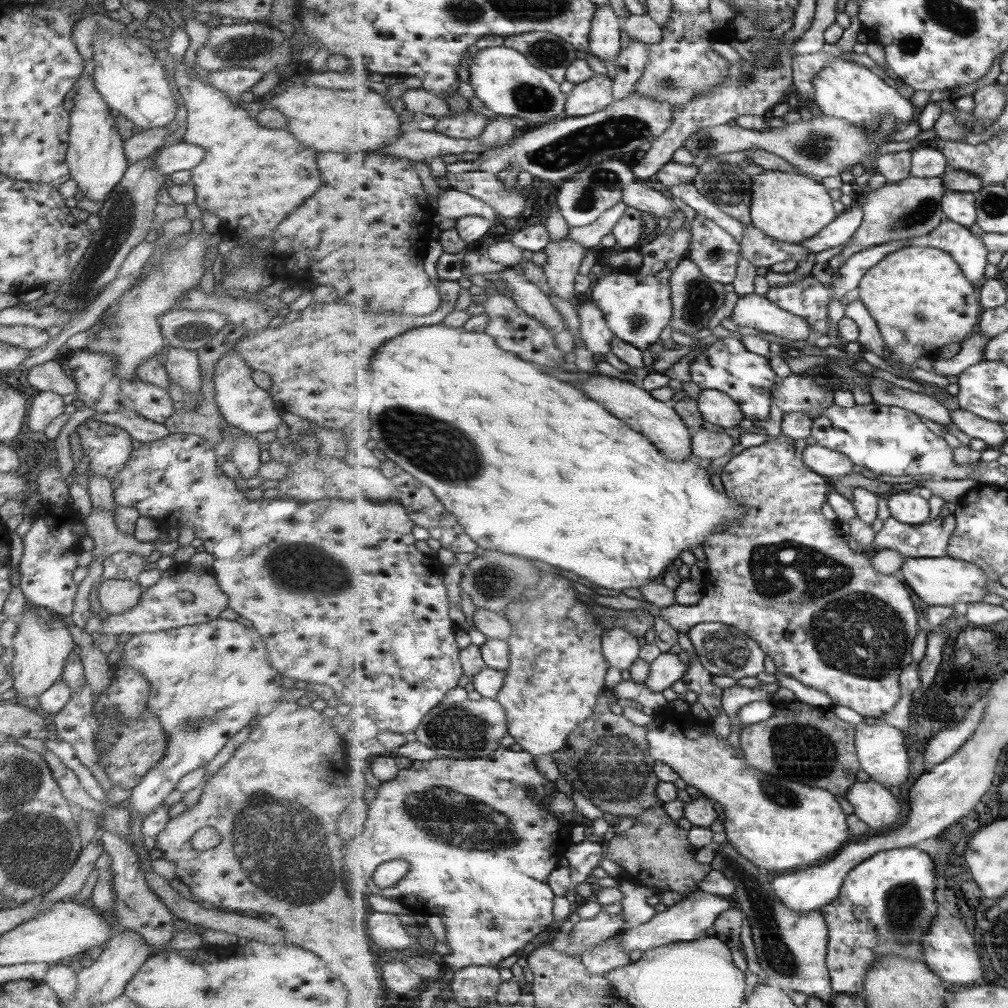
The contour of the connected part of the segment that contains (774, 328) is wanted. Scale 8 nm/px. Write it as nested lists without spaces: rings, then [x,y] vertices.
[[[751,293],[740,297],[730,316],[741,327],[751,327],[791,341],[813,341],[817,335],[805,318],[784,310],[767,295]]]

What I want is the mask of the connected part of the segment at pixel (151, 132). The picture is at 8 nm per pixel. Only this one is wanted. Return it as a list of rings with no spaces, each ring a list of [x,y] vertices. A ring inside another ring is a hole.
[[[165,127],[143,129],[140,133],[134,133],[123,144],[127,161],[135,163],[151,155],[165,141],[168,133],[169,130]]]

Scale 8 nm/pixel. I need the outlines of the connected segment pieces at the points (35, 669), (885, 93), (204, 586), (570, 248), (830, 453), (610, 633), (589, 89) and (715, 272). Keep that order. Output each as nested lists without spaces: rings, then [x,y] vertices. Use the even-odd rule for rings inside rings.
[[[39,607],[37,610],[25,610],[16,620],[19,625],[18,632],[13,636],[15,657],[9,670],[14,680],[15,699],[13,702],[20,703],[24,699],[42,695],[58,681],[75,642],[65,623],[66,615],[50,611],[49,608]]]
[[[841,57],[829,58],[828,65],[813,78],[812,97],[824,114],[842,117],[853,125],[869,127],[874,120],[882,120],[888,114],[896,116],[898,124],[910,124],[912,118],[916,118],[914,104],[903,95],[901,88],[893,88],[878,72]]]
[[[190,562],[174,563],[162,573],[161,579],[154,586],[143,589],[139,603],[122,614],[104,617],[102,635],[140,634],[156,632],[179,626],[202,624],[218,618],[222,610],[229,607],[229,596],[220,588],[215,575],[204,565]]]
[[[568,237],[560,242],[551,242],[544,252],[548,256],[545,272],[554,292],[565,299],[577,296],[577,277],[588,253],[586,246]]]
[[[820,443],[810,445],[804,450],[803,461],[815,472],[830,479],[850,476],[856,468],[856,463],[846,453]]]
[[[627,628],[608,629],[605,633],[605,650],[611,666],[619,668],[624,674],[640,658],[642,644],[636,635]]]
[[[596,75],[588,82],[578,84],[576,90],[572,92],[567,102],[568,117],[583,117],[596,114],[597,112],[606,110],[616,100],[615,97],[615,82],[608,75]]]
[[[697,214],[693,221],[692,231],[694,239],[688,258],[694,260],[700,269],[712,280],[722,284],[732,284],[738,278],[738,264],[743,256],[743,246],[732,234],[729,234],[724,227],[716,224],[714,220],[706,218],[702,214]]]

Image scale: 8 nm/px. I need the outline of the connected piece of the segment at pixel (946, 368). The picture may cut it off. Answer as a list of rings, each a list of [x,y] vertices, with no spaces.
[[[984,334],[971,337],[966,343],[962,344],[961,351],[955,357],[935,360],[934,370],[936,374],[943,376],[960,375],[966,369],[986,361],[986,351],[990,342],[991,339]]]

